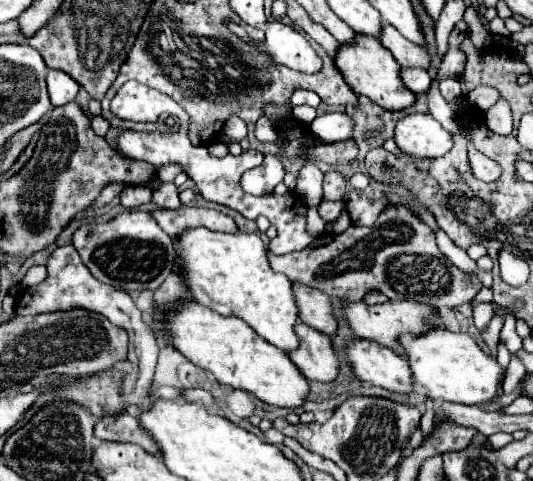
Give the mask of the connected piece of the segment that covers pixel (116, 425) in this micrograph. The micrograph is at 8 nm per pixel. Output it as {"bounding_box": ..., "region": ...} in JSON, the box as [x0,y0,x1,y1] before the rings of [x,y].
{"bounding_box":[94,412,160,456],"region":[[[116,412],[112,418],[102,418],[94,428],[94,436],[98,440],[108,442],[132,442],[156,456],[160,452],[160,446],[154,442],[150,434],[146,434],[146,430],[142,430],[136,416],[130,416],[130,412],[126,414]]]}

